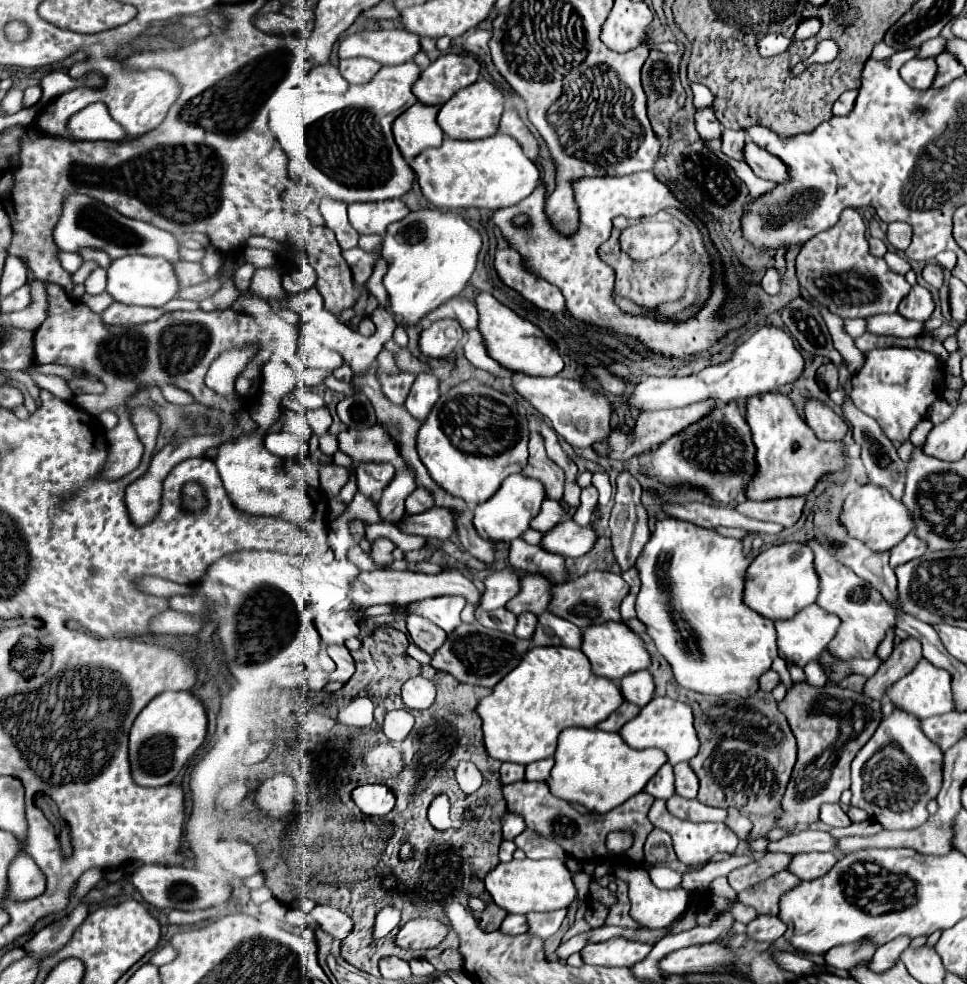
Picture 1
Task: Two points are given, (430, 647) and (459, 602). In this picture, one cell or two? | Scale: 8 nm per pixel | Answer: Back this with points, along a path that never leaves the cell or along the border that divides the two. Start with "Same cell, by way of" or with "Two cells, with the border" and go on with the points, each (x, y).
Two cells, with the border (411, 613), (426, 617), (430, 622), (438, 625), (448, 634)

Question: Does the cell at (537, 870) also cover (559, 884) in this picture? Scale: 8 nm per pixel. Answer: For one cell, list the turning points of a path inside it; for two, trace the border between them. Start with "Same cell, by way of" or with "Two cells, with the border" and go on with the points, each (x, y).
Same cell, by way of (540, 880)

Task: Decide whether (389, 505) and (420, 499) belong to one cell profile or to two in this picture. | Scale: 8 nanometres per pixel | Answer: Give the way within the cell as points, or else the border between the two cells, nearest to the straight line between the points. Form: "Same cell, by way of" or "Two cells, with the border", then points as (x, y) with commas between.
Two cells, with the border (406, 514), (405, 501), (407, 500), (407, 497), (411, 495), (411, 493), (413, 493), (415, 489), (417, 489), (418, 486)

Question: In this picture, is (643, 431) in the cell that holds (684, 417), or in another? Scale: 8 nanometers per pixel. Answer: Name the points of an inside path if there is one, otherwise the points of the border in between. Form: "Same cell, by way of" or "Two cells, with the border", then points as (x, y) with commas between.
Same cell, by way of (657, 426)

